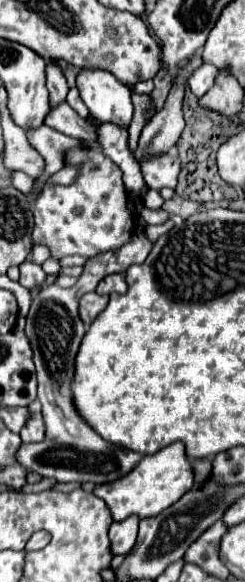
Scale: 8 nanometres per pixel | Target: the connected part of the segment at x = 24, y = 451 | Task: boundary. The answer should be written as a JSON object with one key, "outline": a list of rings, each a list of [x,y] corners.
{"outline":[[[137,230],[127,244],[119,250],[107,250],[87,260],[83,266],[83,274],[79,276],[73,288],[59,288],[57,284],[45,286],[41,292],[33,296],[33,304],[27,316],[25,334],[33,348],[33,362],[37,368],[39,380],[39,400],[43,406],[45,420],[45,440],[35,446],[19,448],[19,462],[27,466],[29,472],[37,472],[43,478],[55,478],[57,482],[93,482],[105,484],[123,478],[123,474],[131,472],[137,462],[143,458],[133,450],[119,448],[111,442],[105,442],[87,422],[83,422],[77,406],[73,402],[73,378],[75,378],[75,358],[85,336],[85,324],[79,318],[79,298],[87,292],[93,292],[99,280],[107,274],[125,272],[131,264],[143,264],[147,254],[151,252],[153,242],[147,238],[145,230]]]}

